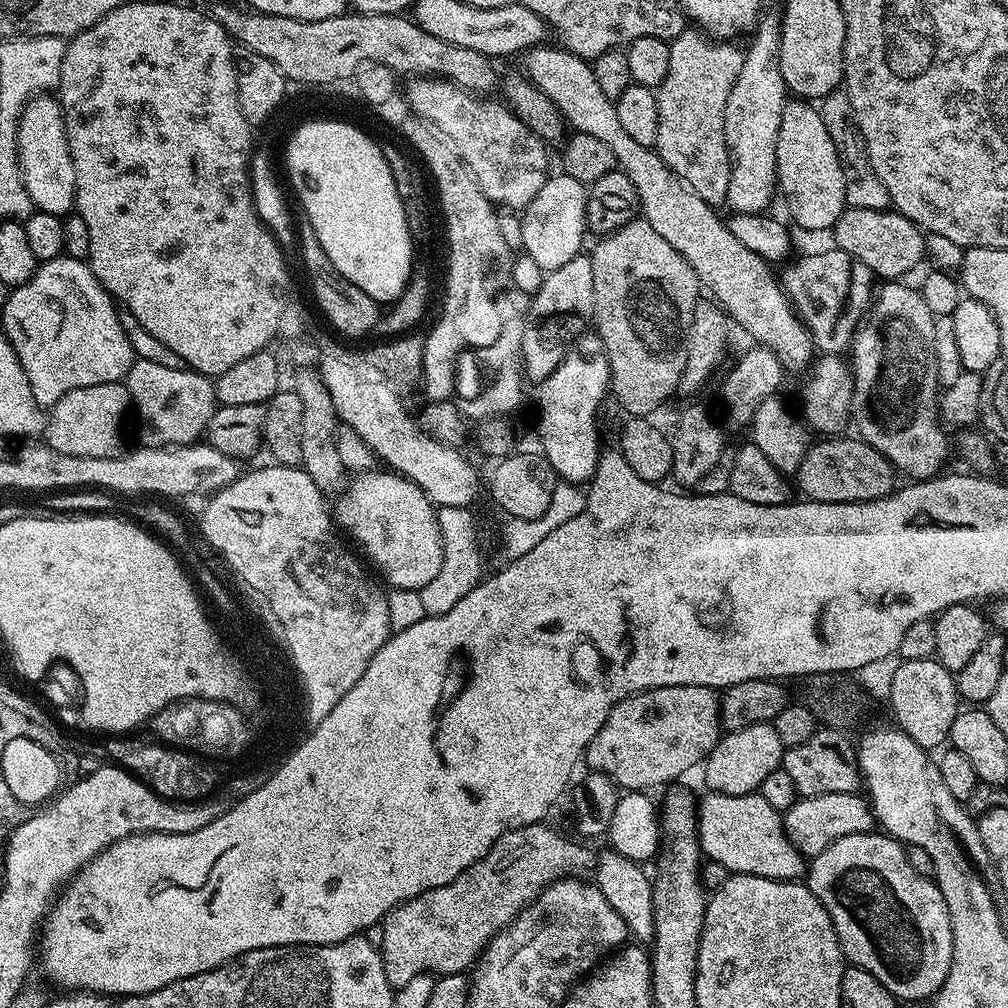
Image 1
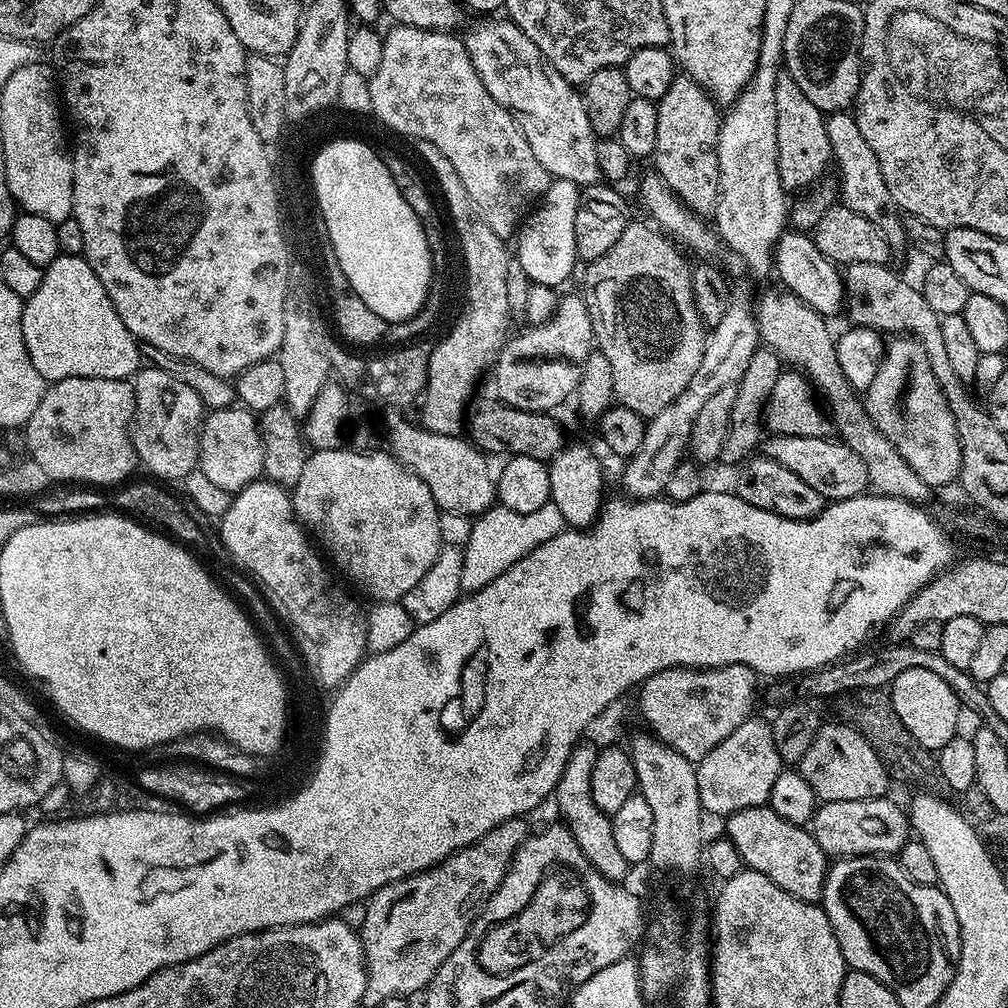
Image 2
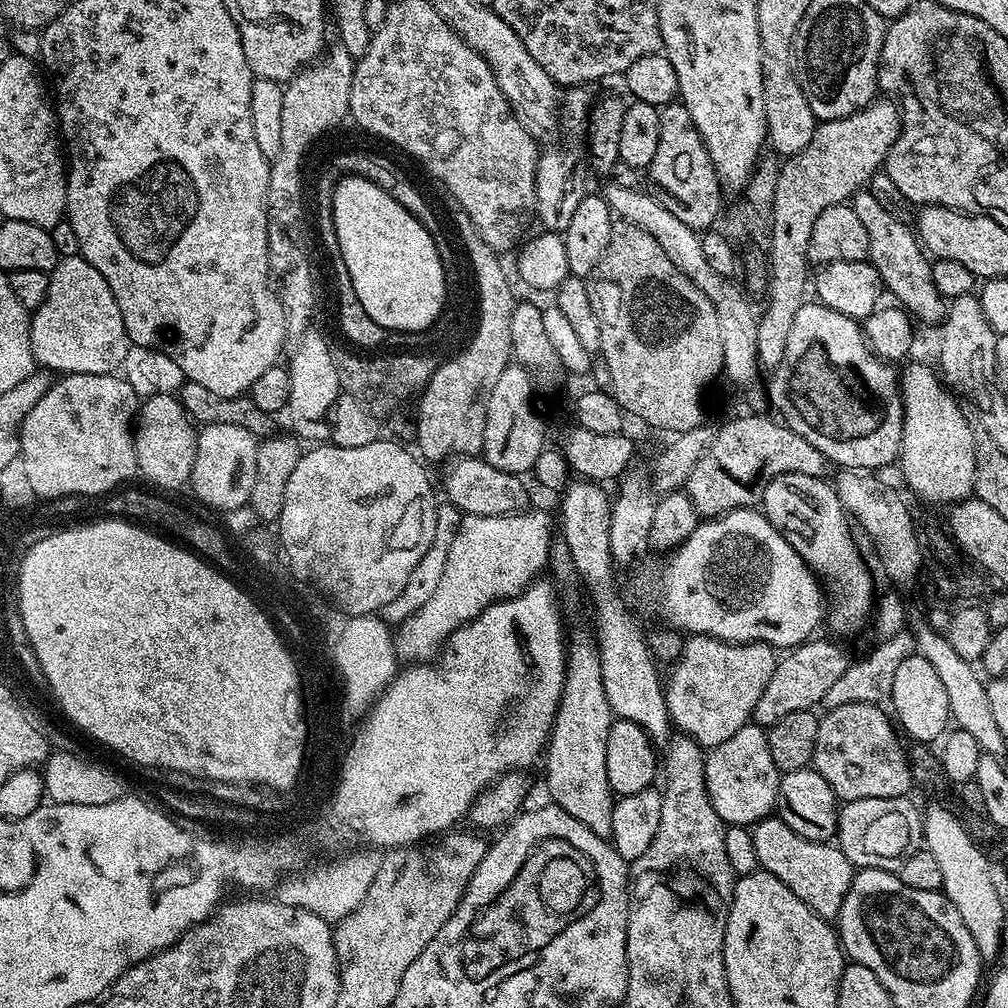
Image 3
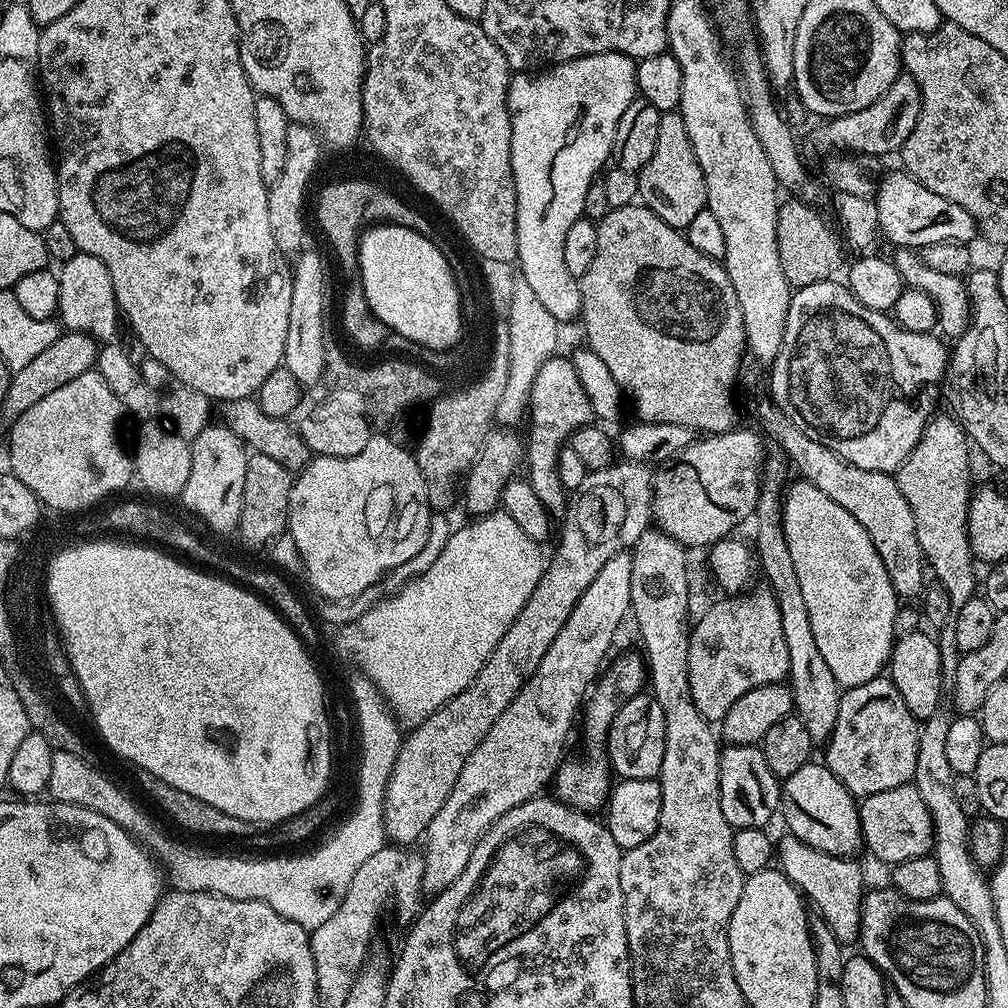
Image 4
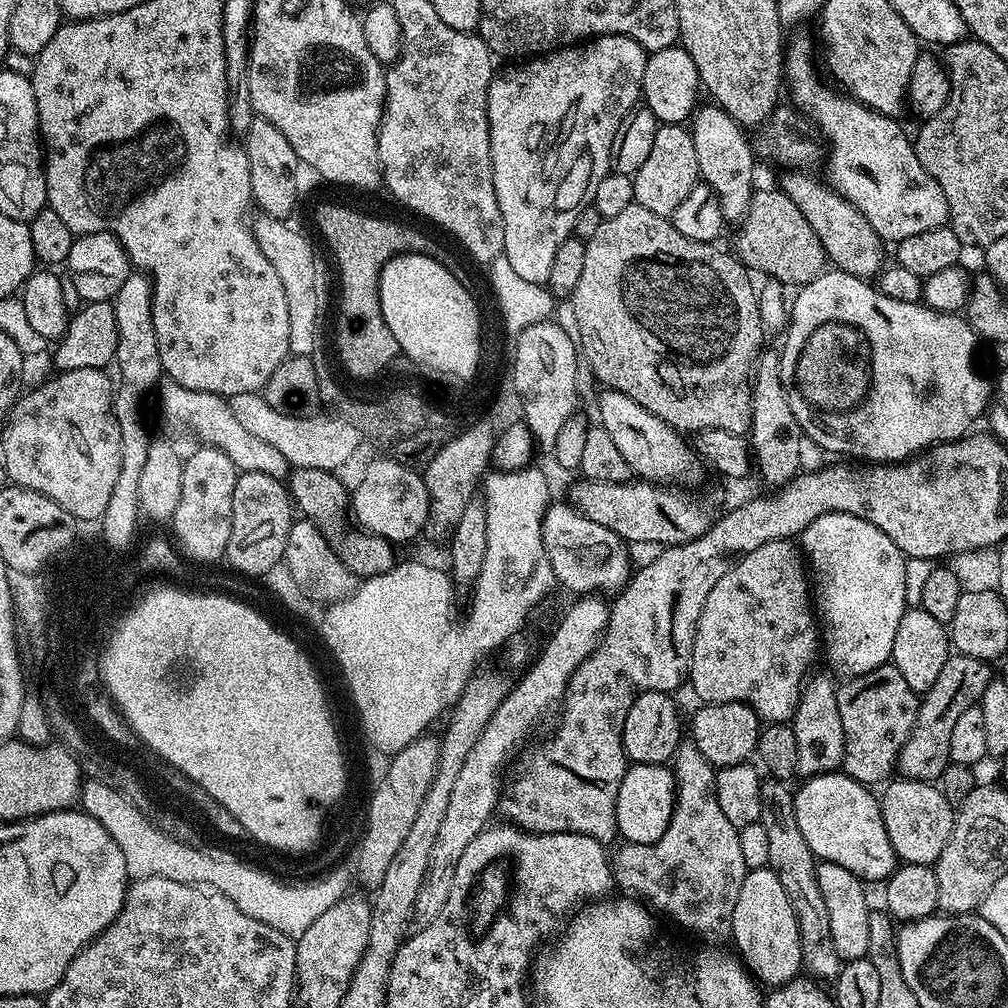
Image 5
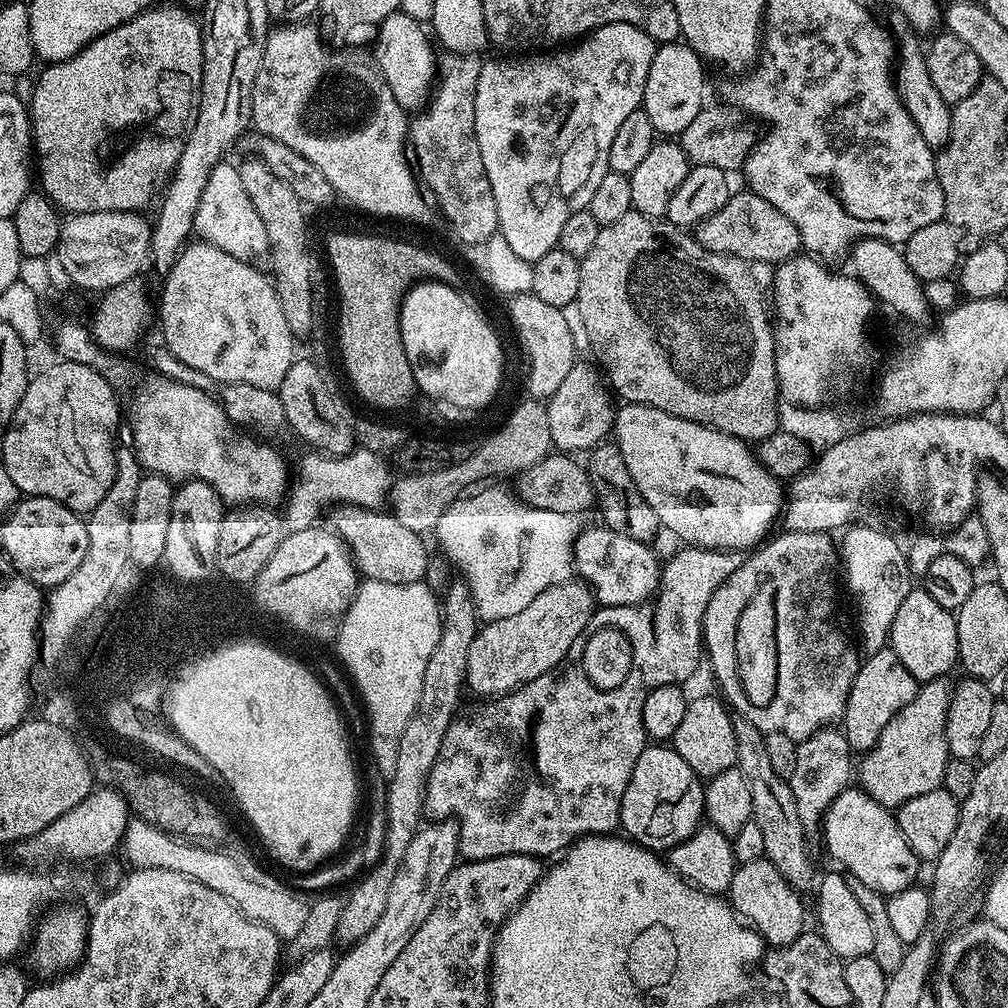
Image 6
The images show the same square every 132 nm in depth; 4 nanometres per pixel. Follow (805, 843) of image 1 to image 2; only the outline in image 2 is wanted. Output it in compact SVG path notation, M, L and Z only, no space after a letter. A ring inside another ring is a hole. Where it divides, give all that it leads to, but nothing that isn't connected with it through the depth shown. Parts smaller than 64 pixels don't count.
M888 796L854 802L823 801L810 821L812 837L829 858L846 856L886 856L899 853L910 838L910 816Z

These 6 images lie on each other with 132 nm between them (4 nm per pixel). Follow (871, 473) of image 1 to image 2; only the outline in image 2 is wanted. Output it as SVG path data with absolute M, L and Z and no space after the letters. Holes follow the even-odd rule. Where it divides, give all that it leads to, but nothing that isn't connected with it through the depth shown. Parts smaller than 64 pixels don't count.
M772 434L767 437L766 452L773 460L786 466L786 470L794 470L794 474L798 474L802 482L807 482L813 490L818 490L825 502L854 498L869 491L866 465L862 463L862 458L858 458L858 454L854 454L854 450L850 450L850 446L843 444L838 438Z

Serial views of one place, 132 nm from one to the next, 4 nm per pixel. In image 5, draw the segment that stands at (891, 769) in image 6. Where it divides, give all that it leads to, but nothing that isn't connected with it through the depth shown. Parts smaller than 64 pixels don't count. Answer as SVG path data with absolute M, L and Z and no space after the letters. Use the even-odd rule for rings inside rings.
M959 654L949 655L946 666L942 666L942 674L938 674L934 686L923 693L920 709L916 715L916 725L912 727L912 737L902 746L898 761L898 772L909 780L939 781L942 770L950 763L950 733L958 718L966 710L977 707L986 690L986 686L994 678L994 668L987 660L970 658Z

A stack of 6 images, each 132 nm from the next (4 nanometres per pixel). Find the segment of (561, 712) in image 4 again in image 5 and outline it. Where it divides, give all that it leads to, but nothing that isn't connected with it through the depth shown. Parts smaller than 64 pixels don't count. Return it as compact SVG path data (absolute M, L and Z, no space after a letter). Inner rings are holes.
M584 594L573 600L576 601L569 606L568 613L561 618L560 625L545 642L540 657L531 661L532 669L525 674L524 681L517 688L515 685L498 706L498 710L494 710L478 742L474 742L466 762L462 762L462 770L454 782L454 790L450 790L450 806L446 806L446 818L442 818L438 838L432 847L428 875L425 876L424 884L418 890L418 898L412 907L412 920L418 922L417 925L434 922L442 906L446 906L458 858L462 858L466 846L474 842L476 835L484 831L491 821L488 819L492 812L494 816L497 811L502 795L500 775L504 772L504 764L511 762L516 748L523 746L524 739L539 726L540 720L546 719L552 711L555 713L561 707L564 693L568 690L568 679L600 645L600 639L608 628L609 605L603 604L600 601L603 599L596 594Z

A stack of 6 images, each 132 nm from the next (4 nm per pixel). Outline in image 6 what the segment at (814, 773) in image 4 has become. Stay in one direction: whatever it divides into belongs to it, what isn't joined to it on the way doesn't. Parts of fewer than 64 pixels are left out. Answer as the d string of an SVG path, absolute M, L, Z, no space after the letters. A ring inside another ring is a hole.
M849 786L830 802L824 815L823 836L829 854L841 864L839 867L881 896L893 896L898 890L906 890L917 883L916 875L922 867L920 857L910 850L910 842L902 838L895 815L874 802L863 788Z

